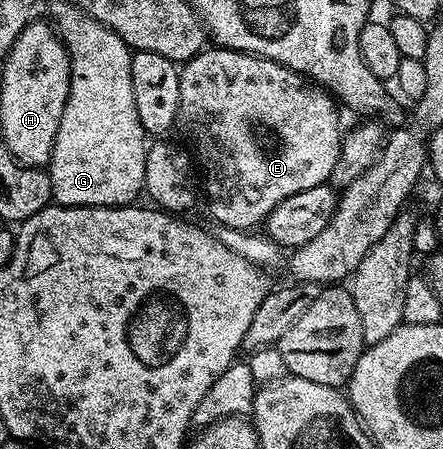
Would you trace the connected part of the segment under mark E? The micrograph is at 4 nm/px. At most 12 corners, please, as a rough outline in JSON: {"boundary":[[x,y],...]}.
{"boundary":[[269,58],[179,67],[213,223],[251,231],[340,156],[338,103]]}

